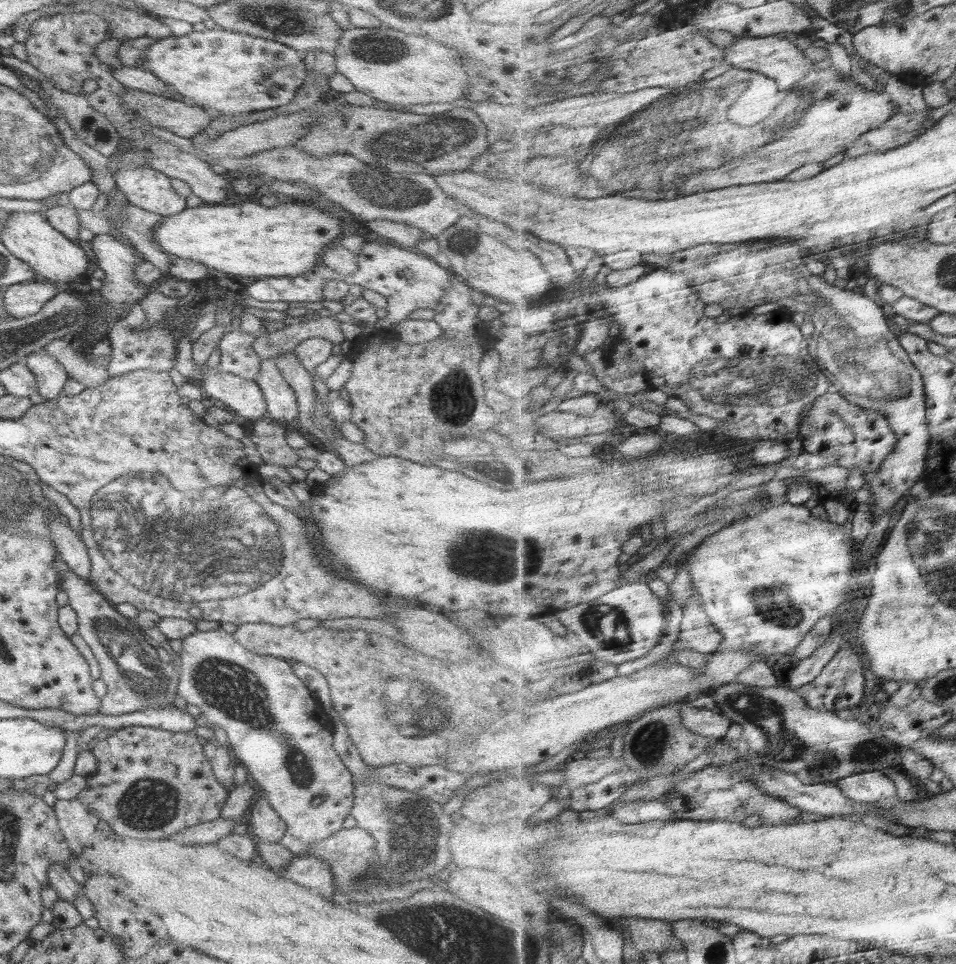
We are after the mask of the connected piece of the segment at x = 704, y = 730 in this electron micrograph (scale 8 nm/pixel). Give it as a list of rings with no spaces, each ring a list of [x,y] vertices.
[[[690,703],[676,704],[682,711],[684,724],[694,732],[724,739],[732,728],[733,720],[718,709],[707,710],[692,707]]]

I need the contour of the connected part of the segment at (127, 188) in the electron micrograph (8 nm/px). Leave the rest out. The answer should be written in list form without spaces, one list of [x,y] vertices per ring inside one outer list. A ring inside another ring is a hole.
[[[120,165],[113,177],[116,188],[134,206],[162,216],[178,214],[186,208],[186,198],[174,191],[171,178],[148,165]]]

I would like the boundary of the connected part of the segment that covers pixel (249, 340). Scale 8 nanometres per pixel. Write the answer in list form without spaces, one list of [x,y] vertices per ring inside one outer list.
[[[242,329],[225,332],[218,346],[221,350],[218,368],[247,381],[255,381],[261,365],[261,358],[253,349],[255,337]]]

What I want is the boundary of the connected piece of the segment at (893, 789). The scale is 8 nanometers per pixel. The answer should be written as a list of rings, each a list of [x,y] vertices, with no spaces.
[[[870,771],[845,776],[836,784],[846,796],[861,803],[897,800],[897,784],[885,771]]]

